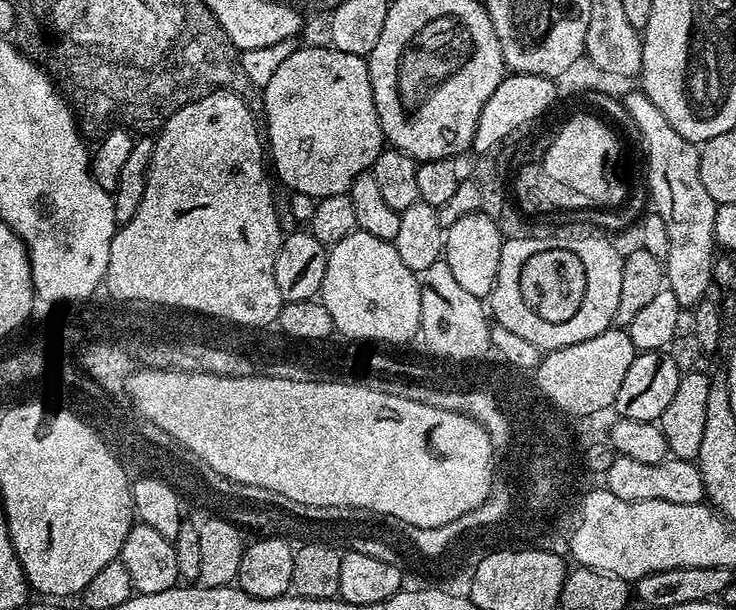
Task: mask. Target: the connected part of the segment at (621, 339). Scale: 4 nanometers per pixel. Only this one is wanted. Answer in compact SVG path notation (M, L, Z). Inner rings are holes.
M623 327L607 328L594 338L586 338L586 342L544 352L534 369L535 391L540 391L540 396L553 409L561 413L569 412L572 416L592 416L595 412L606 411L607 408L609 411L616 403L618 389L622 387L626 370L630 370L630 362L634 362L636 355L638 349L634 342L630 342Z

